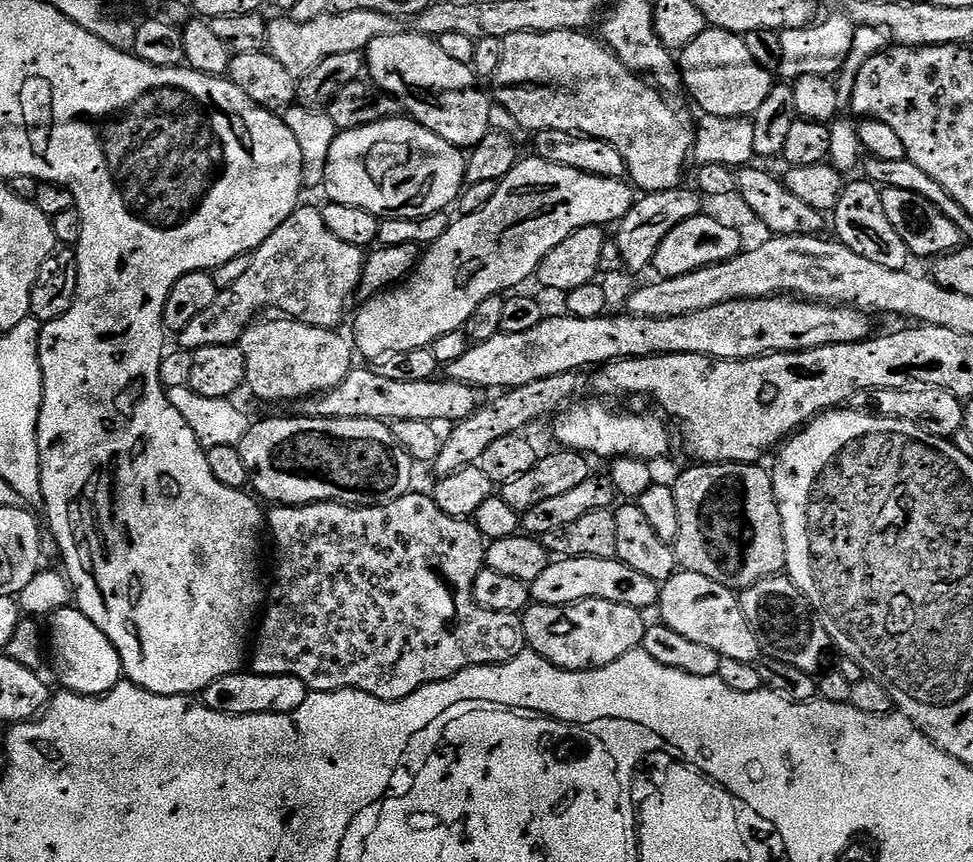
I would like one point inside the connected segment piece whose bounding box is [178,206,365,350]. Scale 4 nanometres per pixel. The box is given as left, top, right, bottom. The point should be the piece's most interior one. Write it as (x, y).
(302, 270)

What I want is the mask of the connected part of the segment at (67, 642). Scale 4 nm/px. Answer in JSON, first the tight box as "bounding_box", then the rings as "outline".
{"bounding_box":[50,606,123,696],"outline":[[[67,606],[51,615],[50,644],[54,646],[56,664],[60,670],[61,684],[65,689],[82,696],[103,696],[121,683],[123,668],[114,645],[83,611]]]}

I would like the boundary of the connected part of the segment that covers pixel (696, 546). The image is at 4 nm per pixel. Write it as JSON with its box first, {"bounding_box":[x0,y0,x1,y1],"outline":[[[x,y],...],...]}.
{"bounding_box":[672,462,786,590],"outline":[[[700,462],[695,465],[697,468],[688,468],[672,488],[674,502],[678,502],[678,538],[674,542],[676,549],[676,559],[679,567],[685,572],[694,574],[706,574],[706,578],[714,578],[714,582],[722,582],[722,586],[733,590],[743,590],[754,586],[767,576],[779,576],[786,568],[786,538],[784,537],[784,527],[780,517],[780,503],[776,501],[776,491],[772,485],[772,473],[767,467],[759,468],[756,462],[737,464],[735,462]]]}

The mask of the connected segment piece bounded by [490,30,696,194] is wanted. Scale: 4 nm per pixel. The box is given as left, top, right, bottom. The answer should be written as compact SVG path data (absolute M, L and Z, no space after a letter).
M581 30L578 32L519 32L513 36L505 36L503 39L502 62L498 65L495 76L491 77L490 80L490 84L492 84L490 92L494 97L495 103L501 104L506 110L510 110L510 114L514 114L517 125L521 129L529 128L529 133L535 134L549 128L550 130L575 132L581 136L592 136L596 140L605 140L610 146L614 146L614 150L618 150L618 154L622 154L627 179L641 193L661 192L662 190L681 187L685 183L684 167L690 164L692 144L696 140L693 121L684 120L683 114L676 112L675 106L670 101L664 100L668 98L666 98L665 93L661 89L649 83L643 75L632 72L595 35L592 35L593 37L588 35L592 34Z

